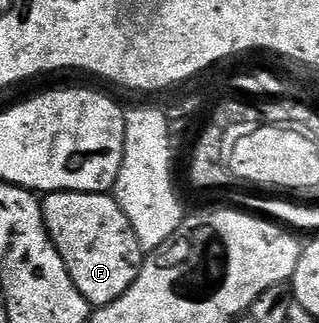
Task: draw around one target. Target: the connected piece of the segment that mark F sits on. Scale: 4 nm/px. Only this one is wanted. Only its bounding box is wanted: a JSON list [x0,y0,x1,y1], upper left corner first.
[41,193,143,306]

